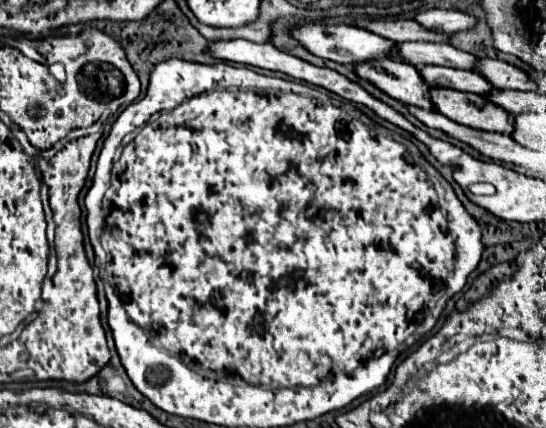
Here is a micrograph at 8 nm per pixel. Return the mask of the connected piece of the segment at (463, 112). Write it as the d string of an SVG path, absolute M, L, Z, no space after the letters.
M433 87L429 91L429 97L435 109L441 115L453 119L455 123L461 123L473 129L481 129L481 131L503 133L503 135L511 135L515 129L513 115L481 95L465 93L457 89Z

